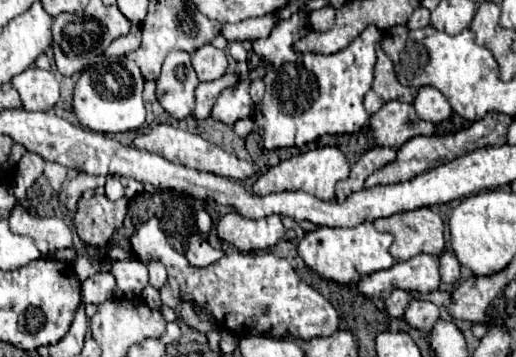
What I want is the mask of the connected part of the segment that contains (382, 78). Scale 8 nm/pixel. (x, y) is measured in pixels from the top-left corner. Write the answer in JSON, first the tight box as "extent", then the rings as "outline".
{"extent":[364,47,416,113],"outline":[[[376,47],[376,69],[374,69],[374,85],[372,91],[364,99],[364,107],[368,113],[376,113],[384,103],[398,99],[404,103],[412,103],[416,97],[414,87],[404,87],[398,83],[394,75],[394,63],[392,59],[382,51],[382,47]]]}

